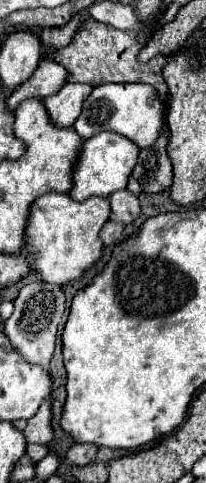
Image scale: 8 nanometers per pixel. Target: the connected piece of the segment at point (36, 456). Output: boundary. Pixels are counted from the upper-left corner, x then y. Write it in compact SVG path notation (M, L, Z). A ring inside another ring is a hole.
M28 444L26 449L27 454L30 456L30 459L35 464L38 463L42 458L46 456L49 452L48 445L38 445L38 444Z

